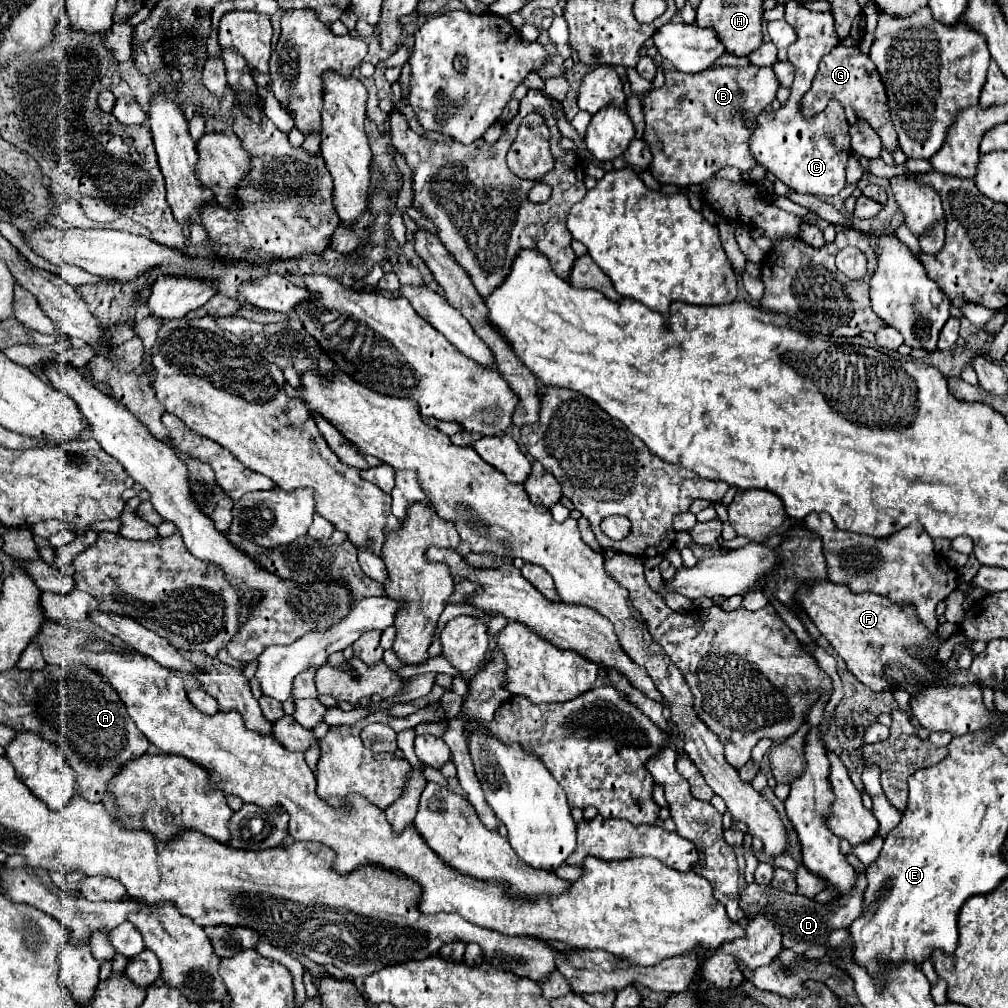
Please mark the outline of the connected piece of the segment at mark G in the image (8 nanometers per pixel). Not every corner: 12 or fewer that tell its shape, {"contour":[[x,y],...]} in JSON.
{"contour":[[859,46],[819,62],[801,112],[853,108],[893,154],[899,148],[881,74]]}

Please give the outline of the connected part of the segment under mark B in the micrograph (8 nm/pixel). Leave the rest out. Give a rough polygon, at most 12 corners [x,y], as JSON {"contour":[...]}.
{"contour":[[771,68],[683,74],[645,92],[659,184],[749,172]]}

